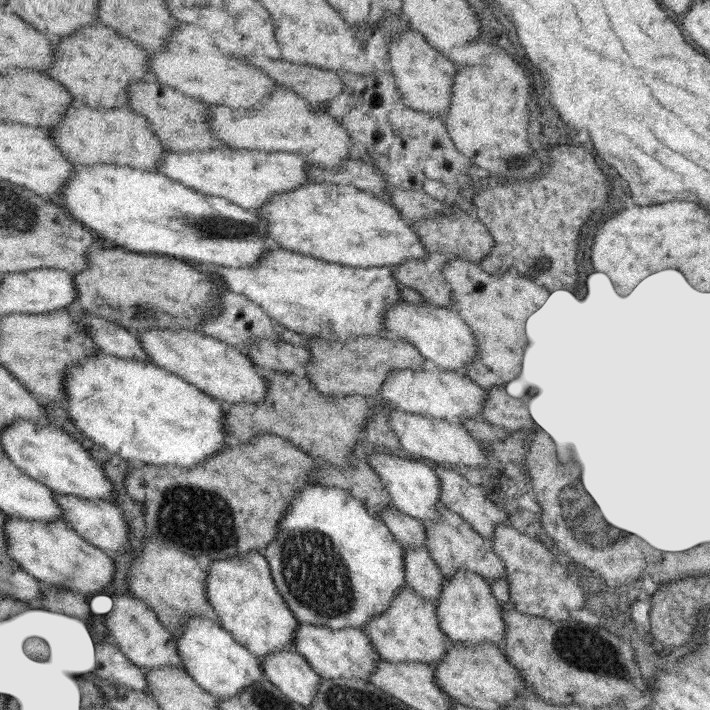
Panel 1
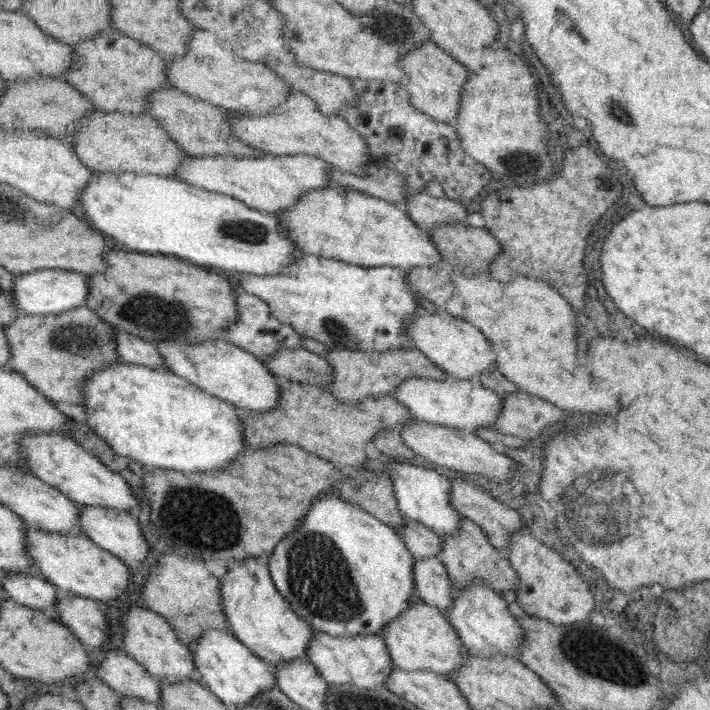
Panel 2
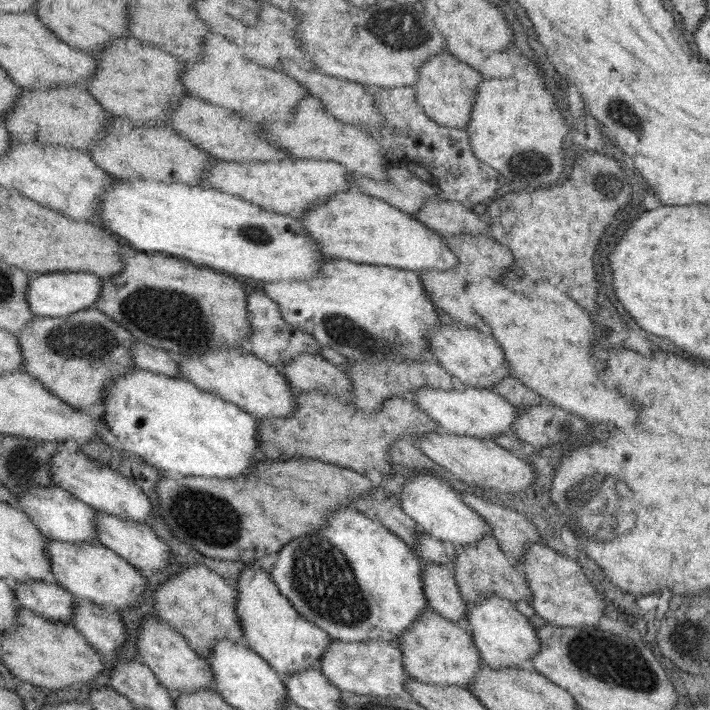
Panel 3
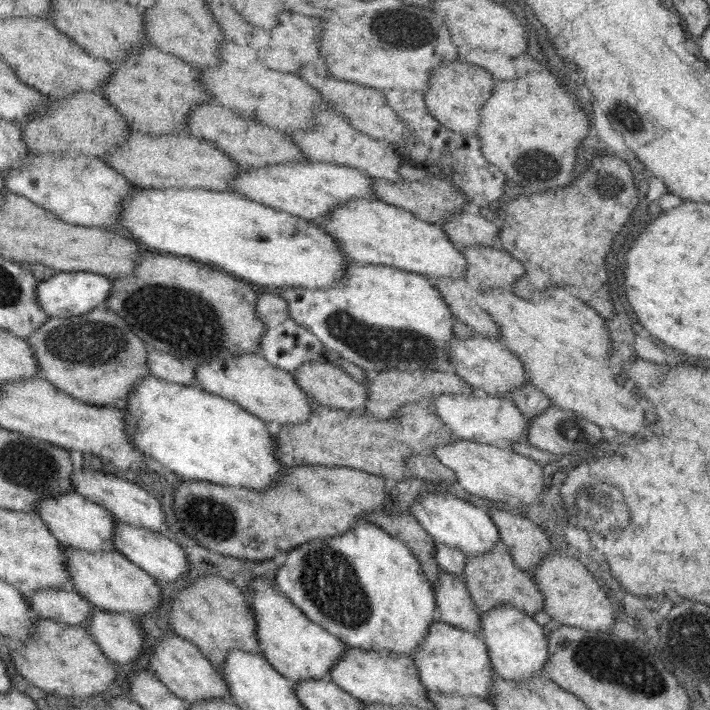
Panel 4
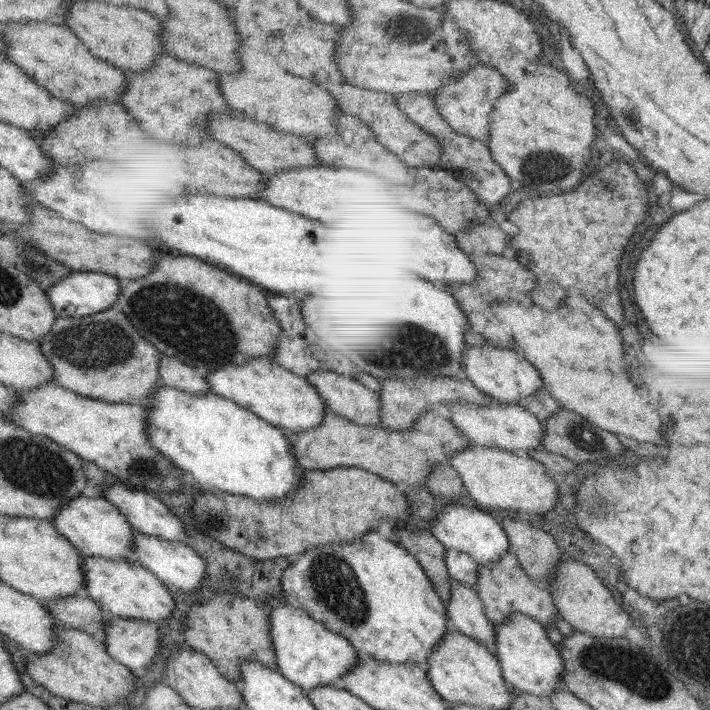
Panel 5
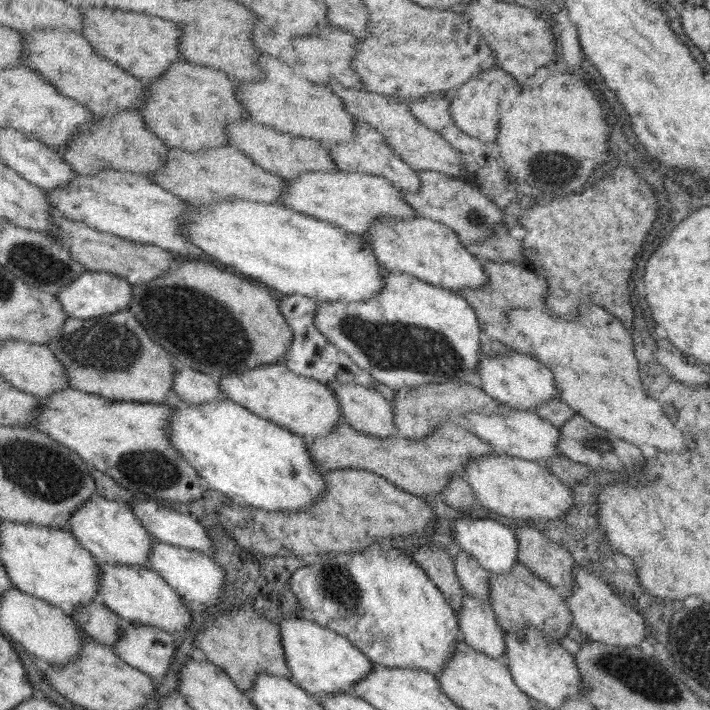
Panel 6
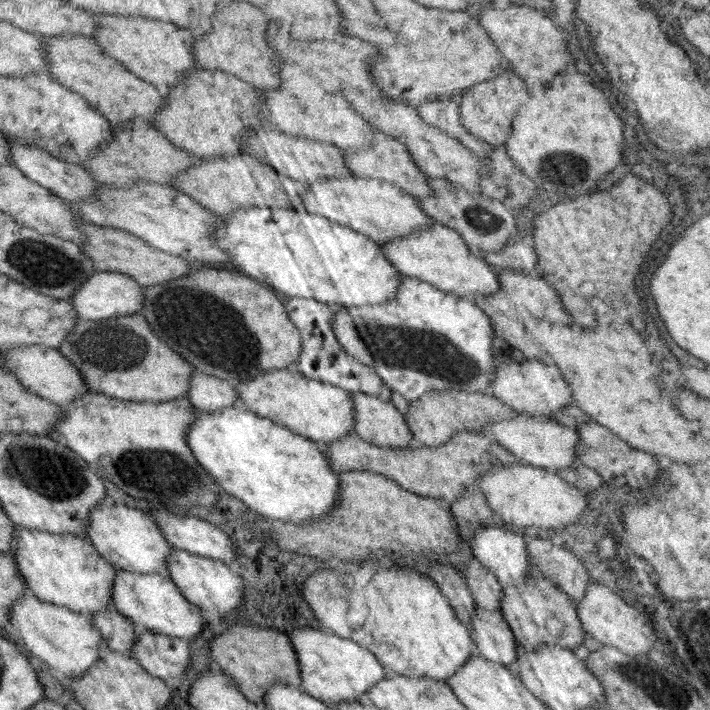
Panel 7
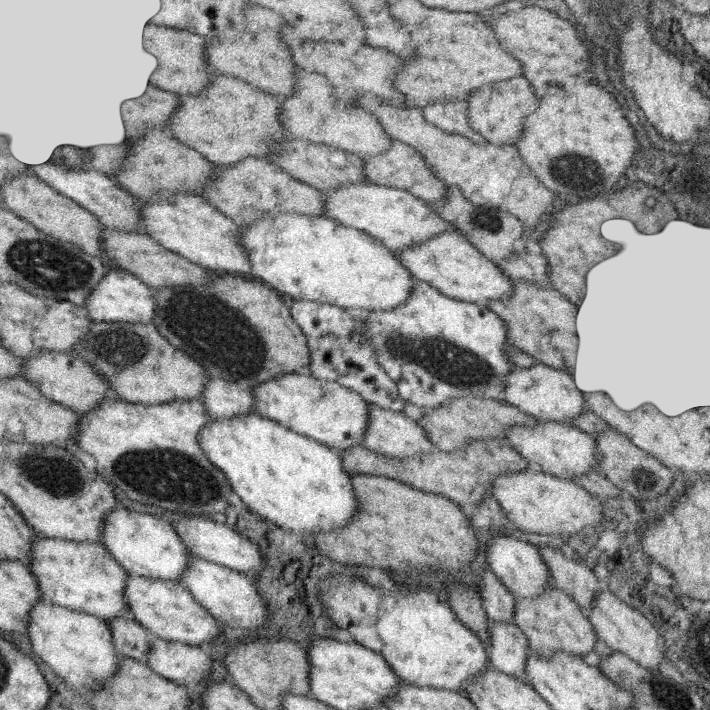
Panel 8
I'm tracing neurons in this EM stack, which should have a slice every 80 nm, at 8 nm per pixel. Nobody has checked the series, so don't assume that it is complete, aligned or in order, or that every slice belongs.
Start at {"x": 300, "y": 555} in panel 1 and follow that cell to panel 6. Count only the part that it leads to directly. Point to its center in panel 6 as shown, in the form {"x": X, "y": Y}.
{"x": 384, "y": 603}

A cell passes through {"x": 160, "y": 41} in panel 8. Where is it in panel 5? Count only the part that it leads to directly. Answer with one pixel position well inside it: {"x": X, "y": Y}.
{"x": 128, "y": 38}

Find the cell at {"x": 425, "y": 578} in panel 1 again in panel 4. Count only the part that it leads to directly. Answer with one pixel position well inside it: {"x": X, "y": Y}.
{"x": 455, "y": 607}

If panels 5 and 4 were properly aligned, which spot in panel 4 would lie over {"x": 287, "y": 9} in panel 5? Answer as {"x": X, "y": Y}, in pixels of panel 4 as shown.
{"x": 287, "y": 9}

